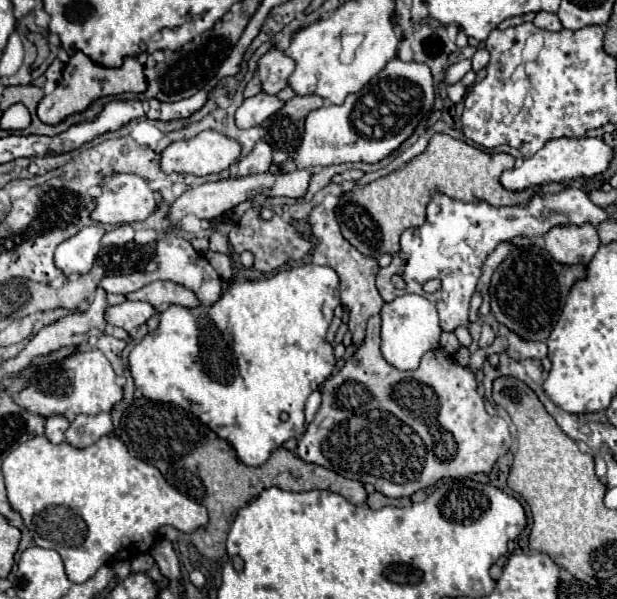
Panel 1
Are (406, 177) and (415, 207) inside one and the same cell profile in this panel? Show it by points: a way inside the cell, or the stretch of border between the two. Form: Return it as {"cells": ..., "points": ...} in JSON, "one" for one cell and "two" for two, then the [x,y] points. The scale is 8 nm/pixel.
{"cells":"one","points":[[402,195]]}

